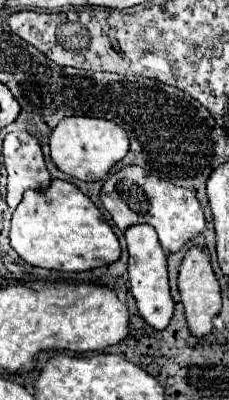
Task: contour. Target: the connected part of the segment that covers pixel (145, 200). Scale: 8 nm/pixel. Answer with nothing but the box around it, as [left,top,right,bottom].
[100,165,206,253]

